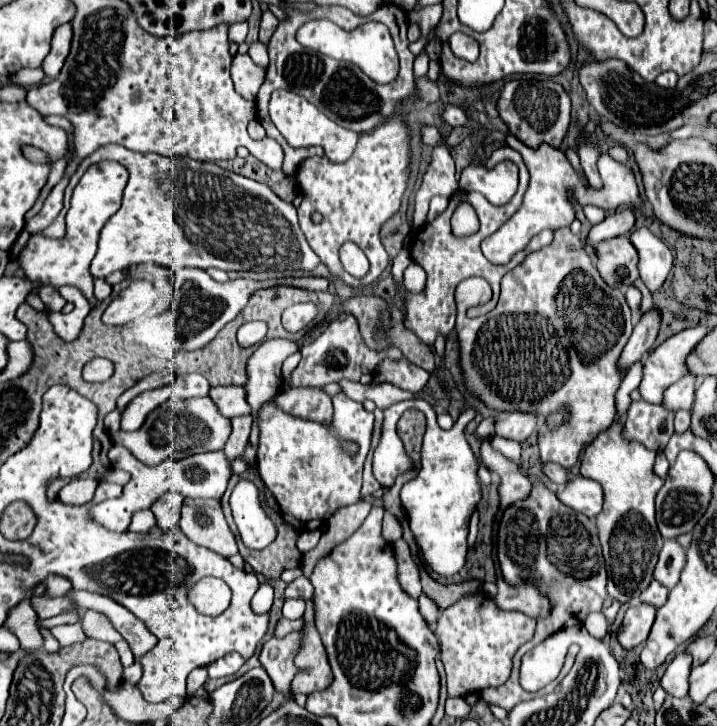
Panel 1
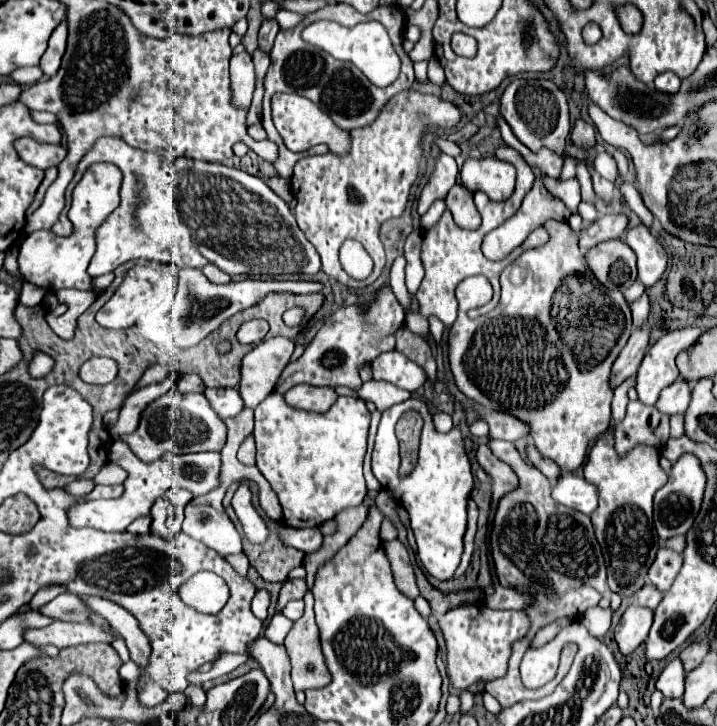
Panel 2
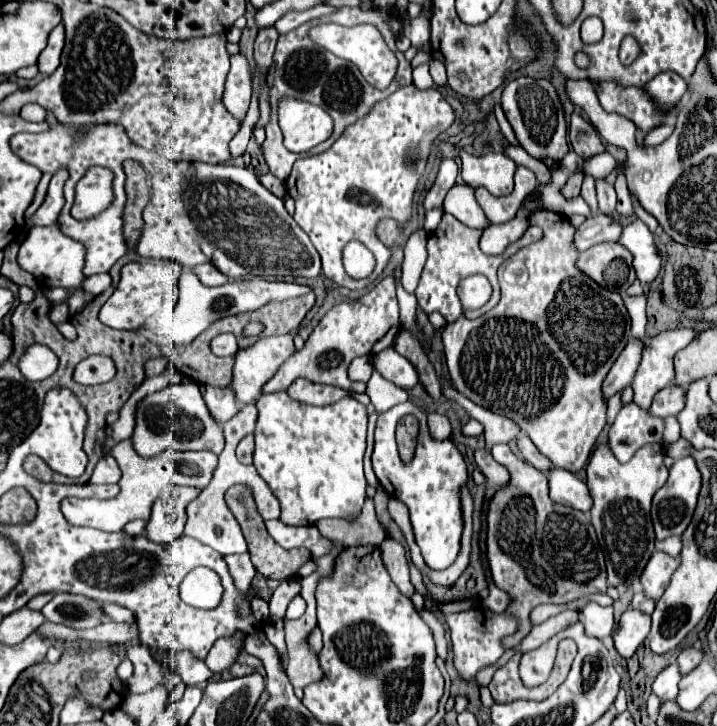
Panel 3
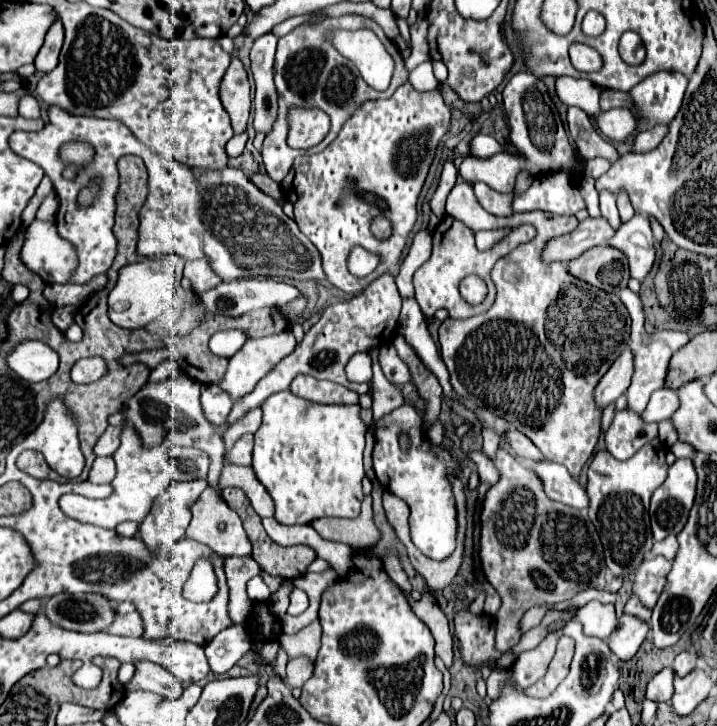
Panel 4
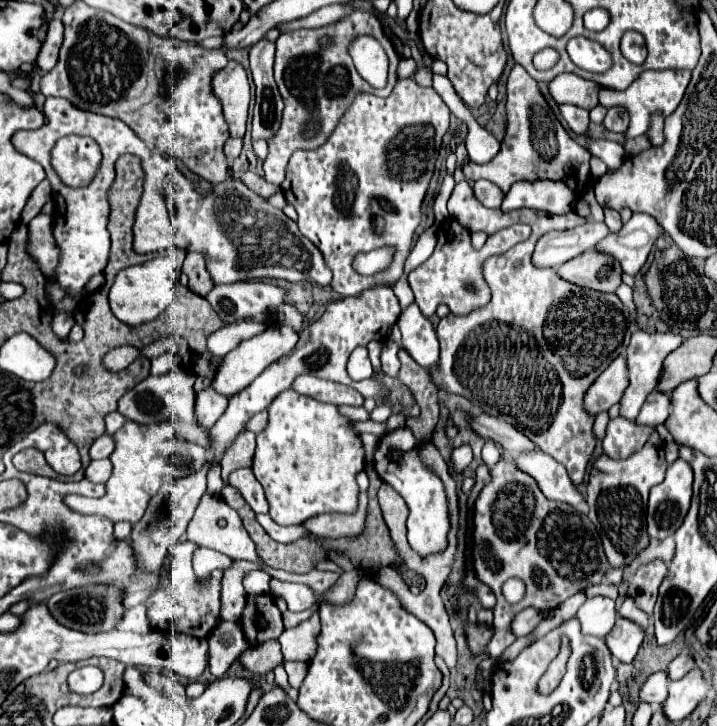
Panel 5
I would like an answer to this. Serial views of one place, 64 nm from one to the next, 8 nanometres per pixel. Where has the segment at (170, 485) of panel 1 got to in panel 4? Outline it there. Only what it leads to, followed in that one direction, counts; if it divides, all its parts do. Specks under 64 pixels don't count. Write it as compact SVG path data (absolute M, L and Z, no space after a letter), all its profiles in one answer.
M132 426L124 428L120 436L120 448L114 452L114 460L118 468L118 474L112 482L114 494L104 500L88 500L74 494L64 494L60 498L60 508L68 518L86 524L96 524L108 530L116 530L116 526L126 520L142 522L150 512L154 498L160 496L160 492L164 492L164 488L168 488L172 480L176 482L206 480L210 466L210 456L196 448L180 448L174 444L162 444L160 448L152 448L152 450L142 448L140 438Z

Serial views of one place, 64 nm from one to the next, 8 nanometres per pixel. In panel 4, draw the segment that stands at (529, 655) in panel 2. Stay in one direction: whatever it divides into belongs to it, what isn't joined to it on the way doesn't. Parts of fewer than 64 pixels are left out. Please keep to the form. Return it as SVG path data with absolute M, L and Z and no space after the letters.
M546 636L542 640L542 652L530 652L530 662L516 662L510 670L512 678L516 680L518 688L528 688L530 684L536 684L548 670L550 660L556 652L556 642L560 636Z

